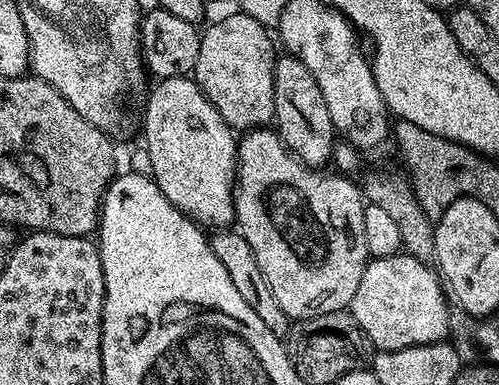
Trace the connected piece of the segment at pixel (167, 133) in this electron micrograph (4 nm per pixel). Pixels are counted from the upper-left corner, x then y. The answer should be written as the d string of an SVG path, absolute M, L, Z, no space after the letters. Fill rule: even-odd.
M190 76L185 77L165 77L158 82L159 86L152 91L147 97L147 110L143 113L143 137L145 146L149 153L149 159L152 160L152 173L155 182L161 187L161 191L165 195L165 199L169 199L169 203L173 203L182 213L187 214L192 221L200 226L208 227L227 227L234 222L235 219L235 186L237 184L237 137L230 125L225 123L225 119L217 111L217 107L213 107L213 103L207 100L199 89L199 85Z

